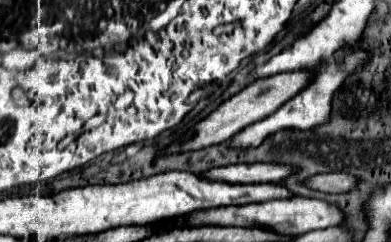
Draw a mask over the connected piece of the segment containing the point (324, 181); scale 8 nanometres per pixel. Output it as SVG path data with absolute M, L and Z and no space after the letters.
M336 172L336 174L318 174L318 176L310 178L306 182L306 186L312 190L320 190L320 192L340 194L340 192L350 192L356 186L356 182L358 182L356 176Z

